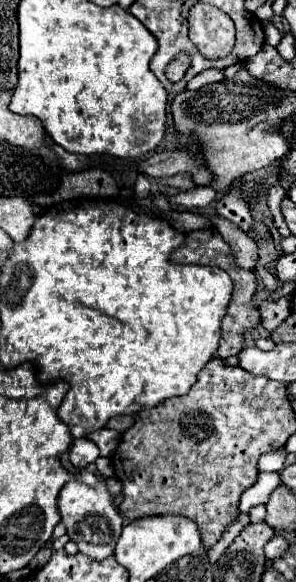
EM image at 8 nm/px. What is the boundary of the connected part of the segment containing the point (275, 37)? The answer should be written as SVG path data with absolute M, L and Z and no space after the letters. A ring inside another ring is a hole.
M266 22L263 26L263 31L265 34L265 43L273 48L277 48L280 43L280 32L271 22Z

